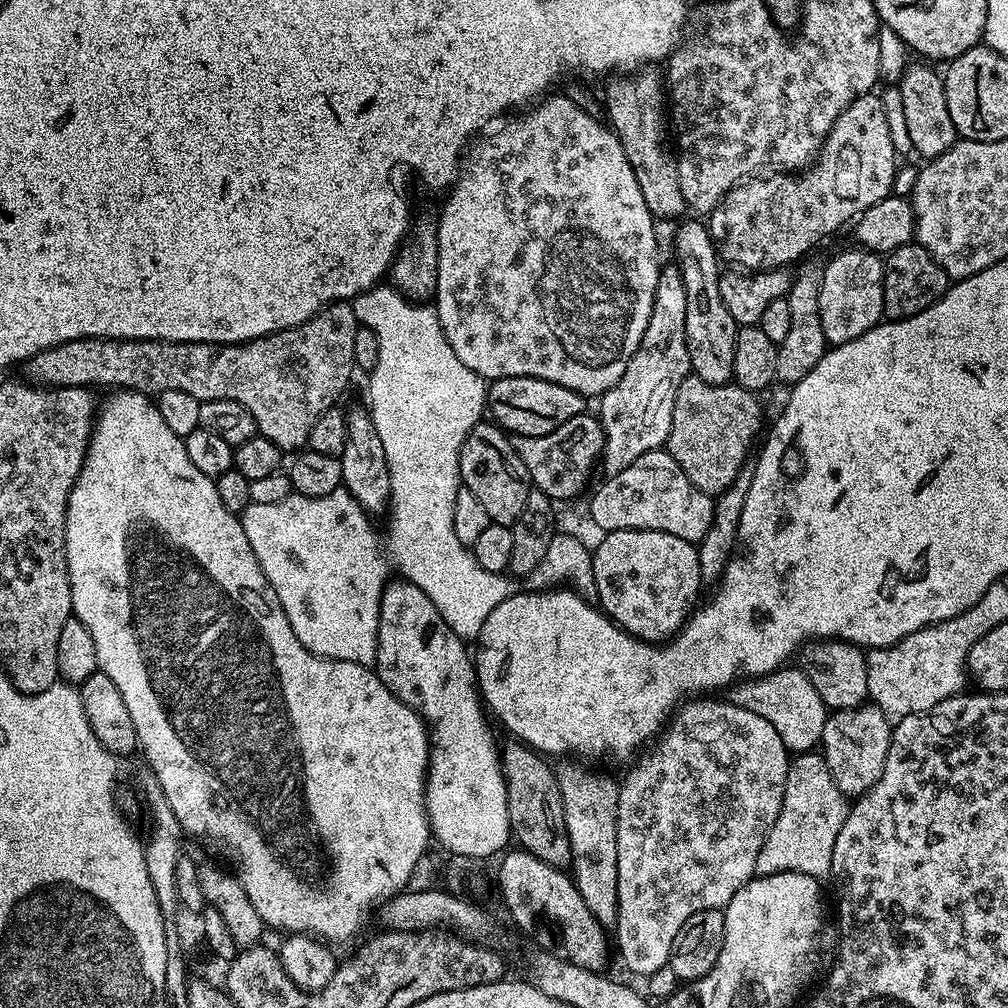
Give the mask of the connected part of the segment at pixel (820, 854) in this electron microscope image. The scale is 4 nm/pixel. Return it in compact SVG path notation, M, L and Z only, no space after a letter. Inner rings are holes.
M808 758L801 760L804 761L797 768L795 765L789 771L782 785L782 795L778 800L778 811L766 829L764 844L760 847L760 853L756 859L755 871L761 877L777 876L779 872L804 872L808 876L820 878L823 877L824 871L827 873L831 869L832 845L828 842L836 840L842 830L846 815L846 804L844 808L839 794L832 789L832 786L834 787L833 781L824 772L825 777L822 773L815 772L812 769L812 764L808 761ZM800 840L825 840L825 844L800 844Z

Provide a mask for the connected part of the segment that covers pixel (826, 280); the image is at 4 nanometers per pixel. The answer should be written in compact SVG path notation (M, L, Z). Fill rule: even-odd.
M863 251L846 252L830 261L819 281L818 315L820 316L821 330L825 341L832 346L845 344L856 340L869 331L875 322L883 315L884 300L876 293L877 281L875 282L861 276L861 272L867 270L868 262Z

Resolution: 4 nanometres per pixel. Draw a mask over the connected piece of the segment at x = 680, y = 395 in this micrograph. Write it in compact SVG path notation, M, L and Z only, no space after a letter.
M691 379L675 385L676 397L666 449L677 464L675 467L694 488L717 494L731 486L732 479L740 472L740 463L748 456L752 439L760 432L760 404L751 391Z

